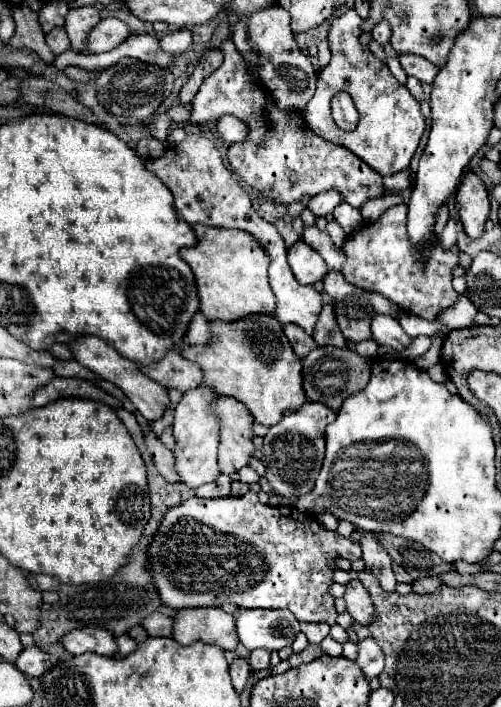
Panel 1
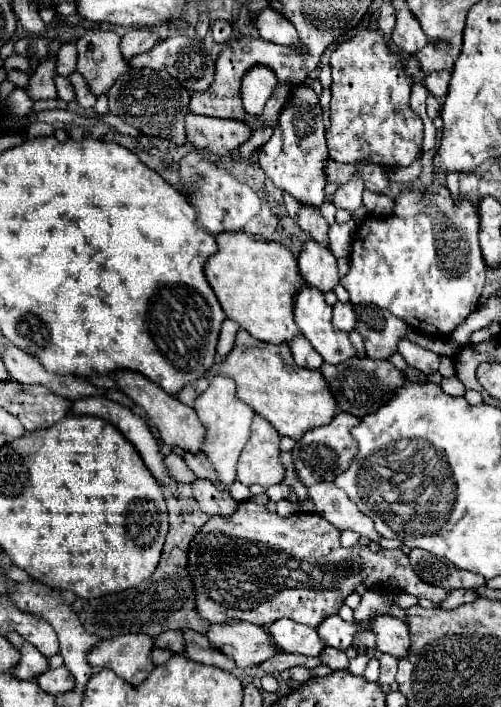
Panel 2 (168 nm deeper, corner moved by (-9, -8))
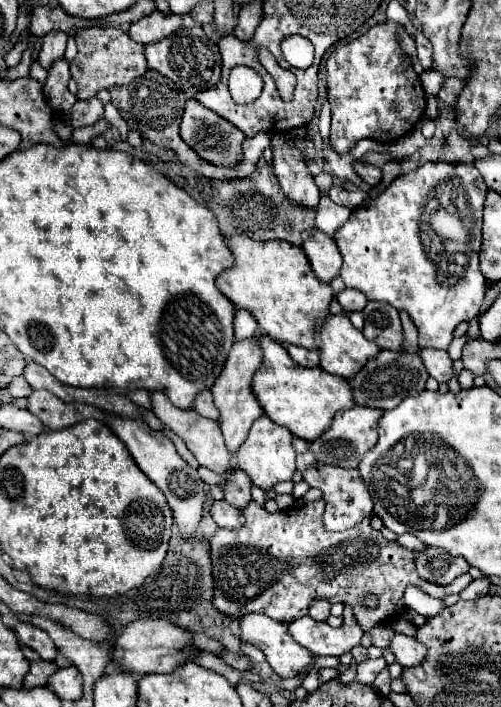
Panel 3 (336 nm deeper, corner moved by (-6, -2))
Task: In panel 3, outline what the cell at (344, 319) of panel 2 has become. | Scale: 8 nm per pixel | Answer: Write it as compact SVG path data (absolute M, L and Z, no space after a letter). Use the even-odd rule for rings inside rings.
M343 289L343 291L337 295L337 301L339 301L341 307L347 309L347 311L361 311L361 309L367 305L365 293L359 293L357 289Z

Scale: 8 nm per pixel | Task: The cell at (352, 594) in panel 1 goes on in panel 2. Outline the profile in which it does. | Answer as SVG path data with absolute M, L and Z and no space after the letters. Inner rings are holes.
M372 615L366 619L370 631L376 635L376 647L382 653L404 657L410 649L410 635L404 621L392 615Z

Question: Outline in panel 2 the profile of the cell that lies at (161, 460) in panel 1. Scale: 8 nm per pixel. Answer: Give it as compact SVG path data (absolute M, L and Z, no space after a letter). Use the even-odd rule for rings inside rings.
M196 479L190 483L198 507L208 515L230 515L240 505L228 491L214 489L208 479Z

